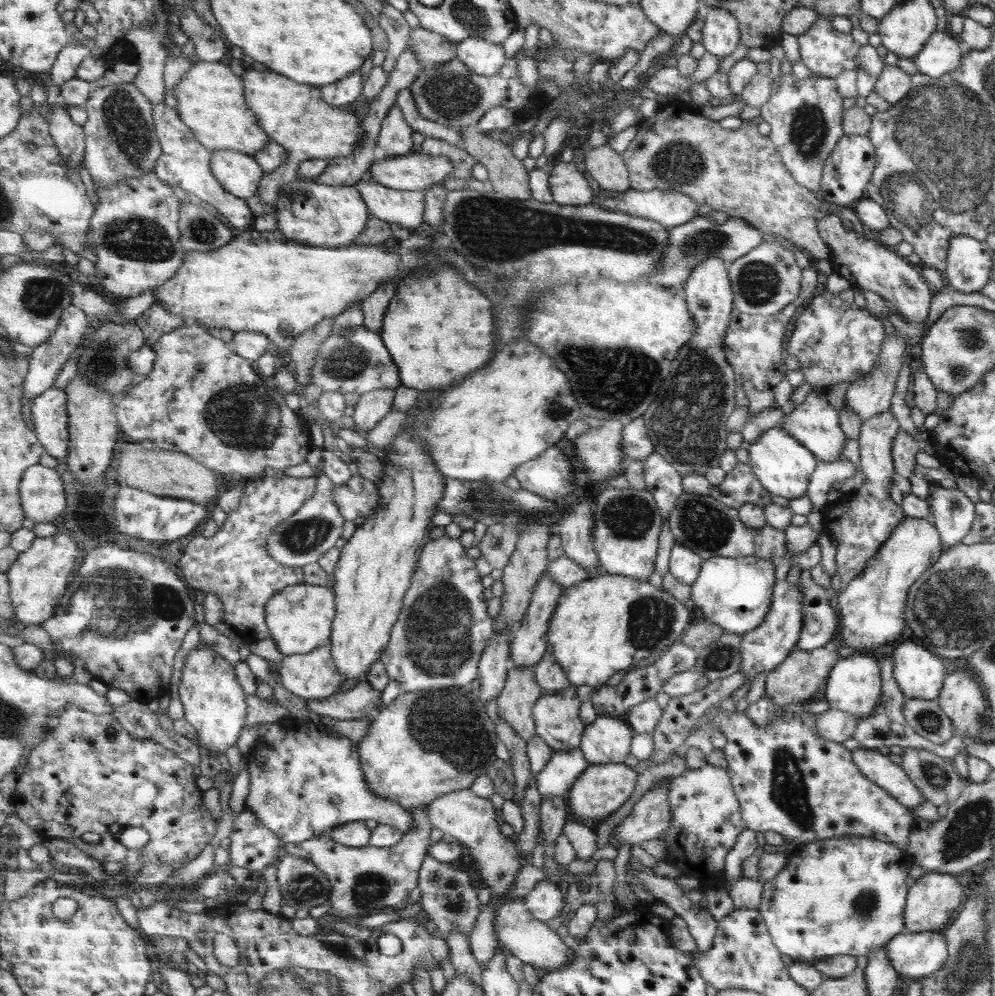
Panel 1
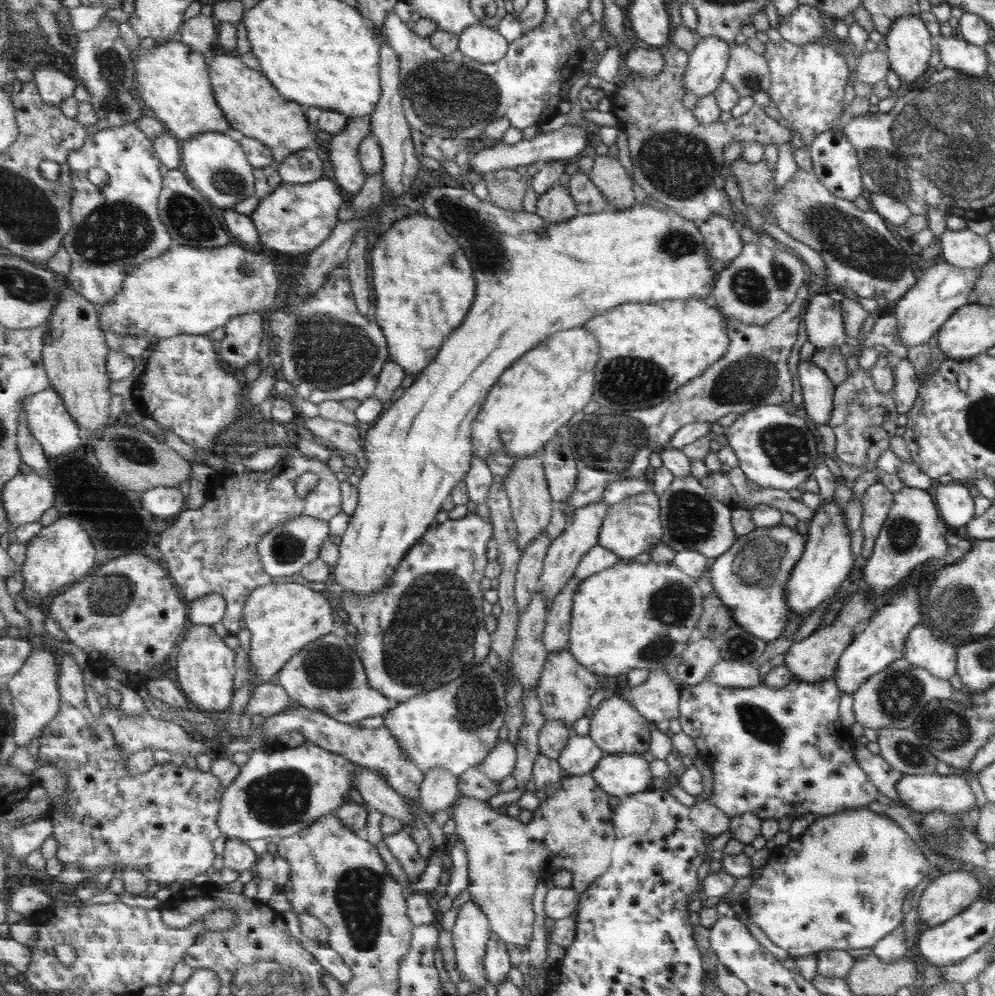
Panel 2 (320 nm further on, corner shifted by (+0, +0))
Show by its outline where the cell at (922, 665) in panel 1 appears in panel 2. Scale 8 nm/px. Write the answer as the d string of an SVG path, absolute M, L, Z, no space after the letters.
M926 623L915 625L907 633L902 657L937 679L947 680L955 674L956 647L935 634Z

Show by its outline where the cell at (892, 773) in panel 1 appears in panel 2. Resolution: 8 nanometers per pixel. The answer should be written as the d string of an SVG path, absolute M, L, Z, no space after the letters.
M936 772L928 775L902 774L895 783L895 790L901 804L915 814L940 810L952 817L958 817L960 812L972 812L975 806L975 796L967 781L958 775L938 775Z

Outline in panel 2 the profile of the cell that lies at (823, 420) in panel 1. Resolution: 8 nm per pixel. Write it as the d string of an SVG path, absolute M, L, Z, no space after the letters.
M799 360L797 378L801 387L802 405L807 418L815 425L825 425L831 418L834 386L810 360Z

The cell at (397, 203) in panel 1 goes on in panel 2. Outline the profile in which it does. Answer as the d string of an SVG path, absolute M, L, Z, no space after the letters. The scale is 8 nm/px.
M371 114L358 116L326 143L335 180L349 197L356 195L367 180L358 150L371 133Z

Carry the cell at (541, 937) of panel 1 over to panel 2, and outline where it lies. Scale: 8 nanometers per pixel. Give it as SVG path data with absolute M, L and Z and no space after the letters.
M591 773L582 775L569 775L567 774L562 780L560 789L555 793L555 796L547 797L539 806L533 810L533 816L527 823L521 822L517 817L511 817L506 814L500 814L498 809L493 809L487 803L487 800L477 800L470 796L462 796L454 803L453 820L456 824L456 834L464 842L468 857L469 857L469 876L470 876L470 901L475 902L483 910L483 913L489 918L490 929L499 937L499 940L504 941L506 944L517 944L519 948L527 950L529 944L533 941L534 925L536 920L536 913L533 910L534 895L537 891L537 885L542 878L548 878L555 874L557 870L563 868L572 875L572 886L579 894L586 892L591 887L591 884L597 880L605 871L611 866L612 852L614 842L617 835L615 832L615 825L613 822L614 810L609 804L609 795L603 790L597 781L593 778Z

